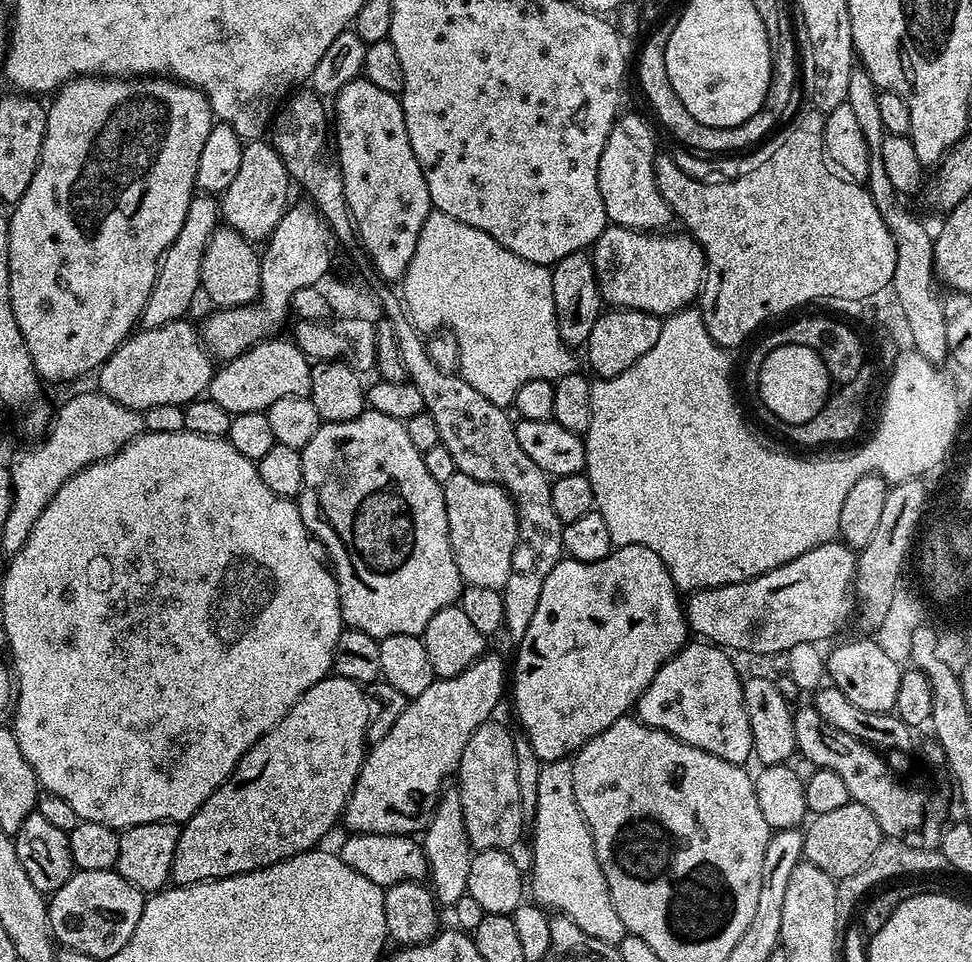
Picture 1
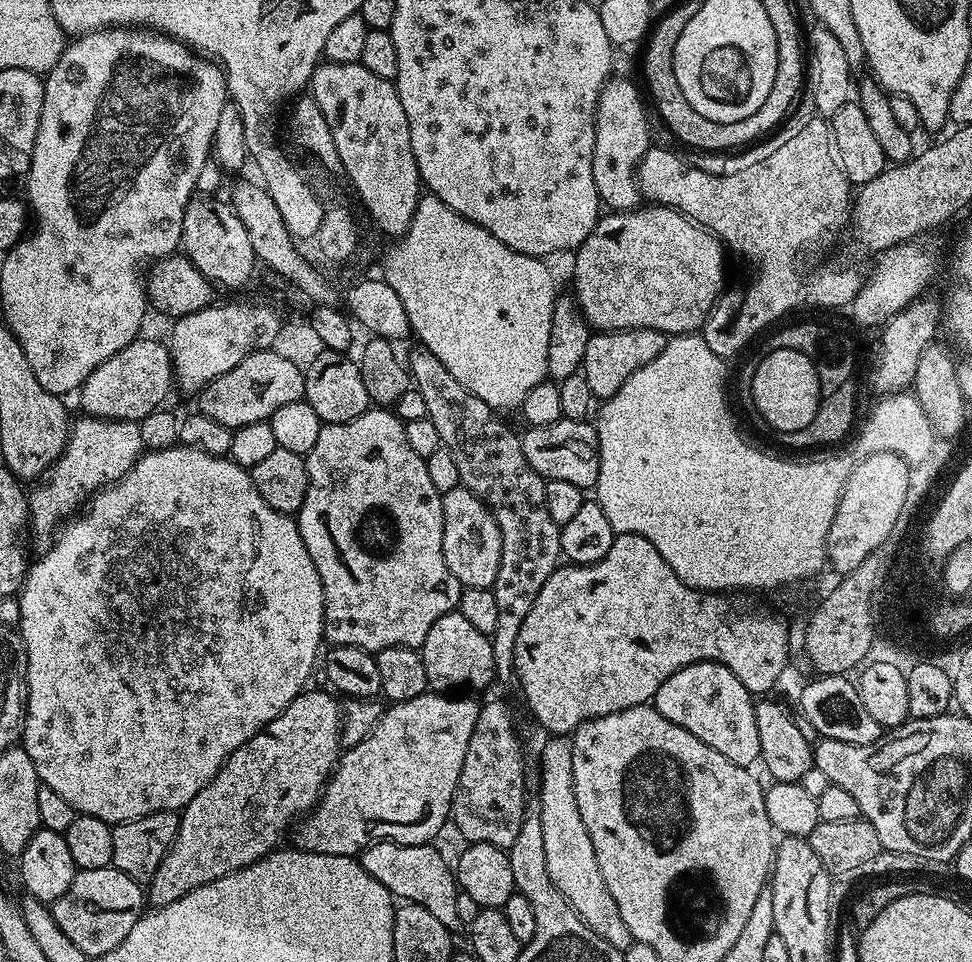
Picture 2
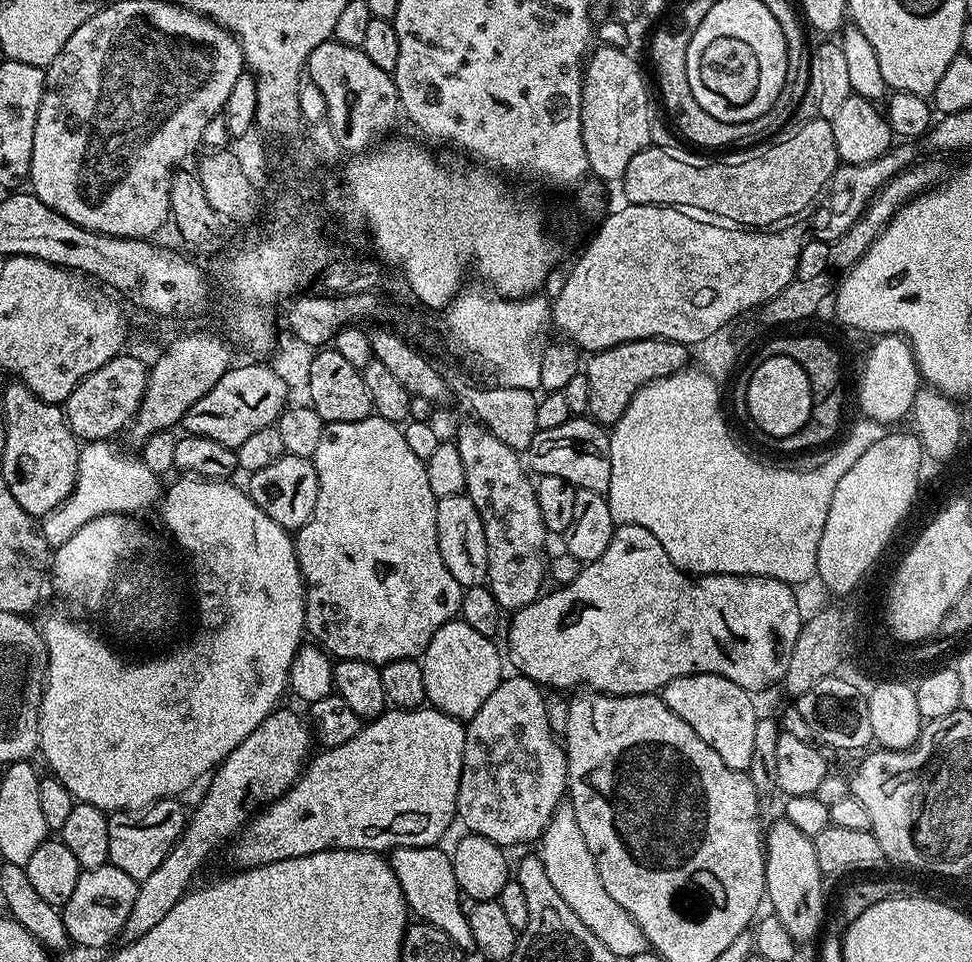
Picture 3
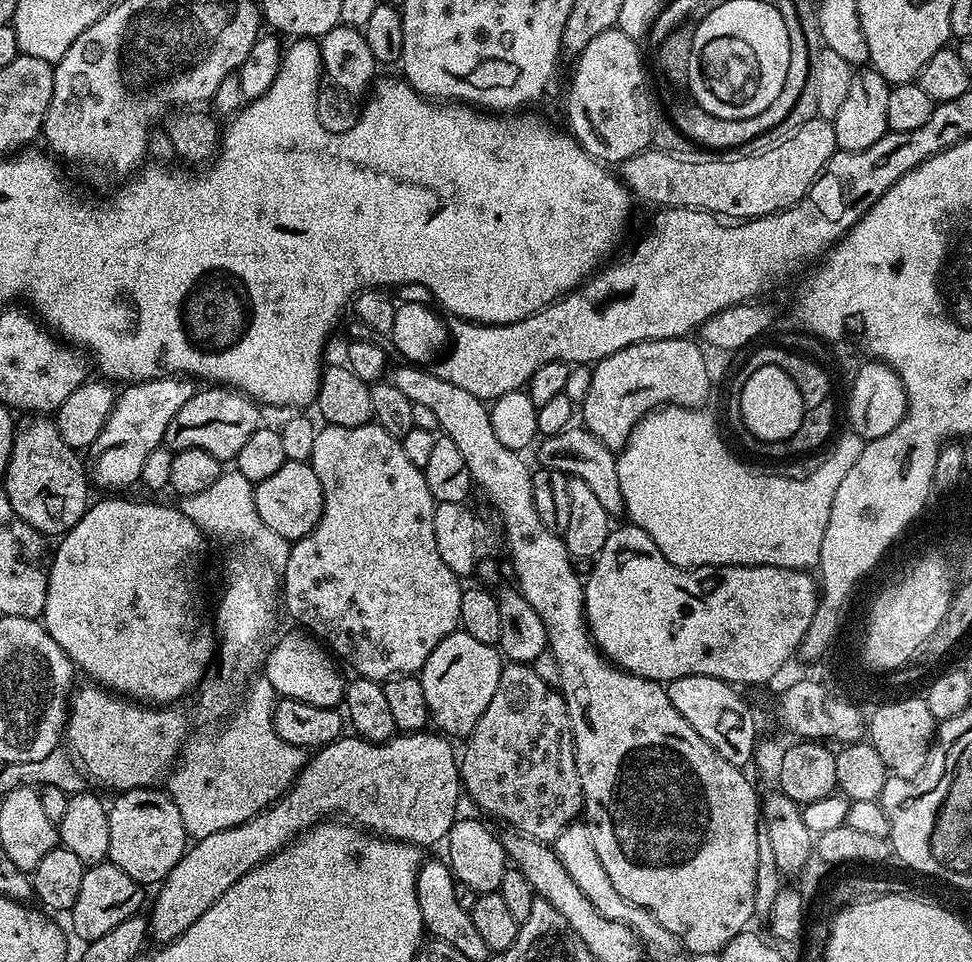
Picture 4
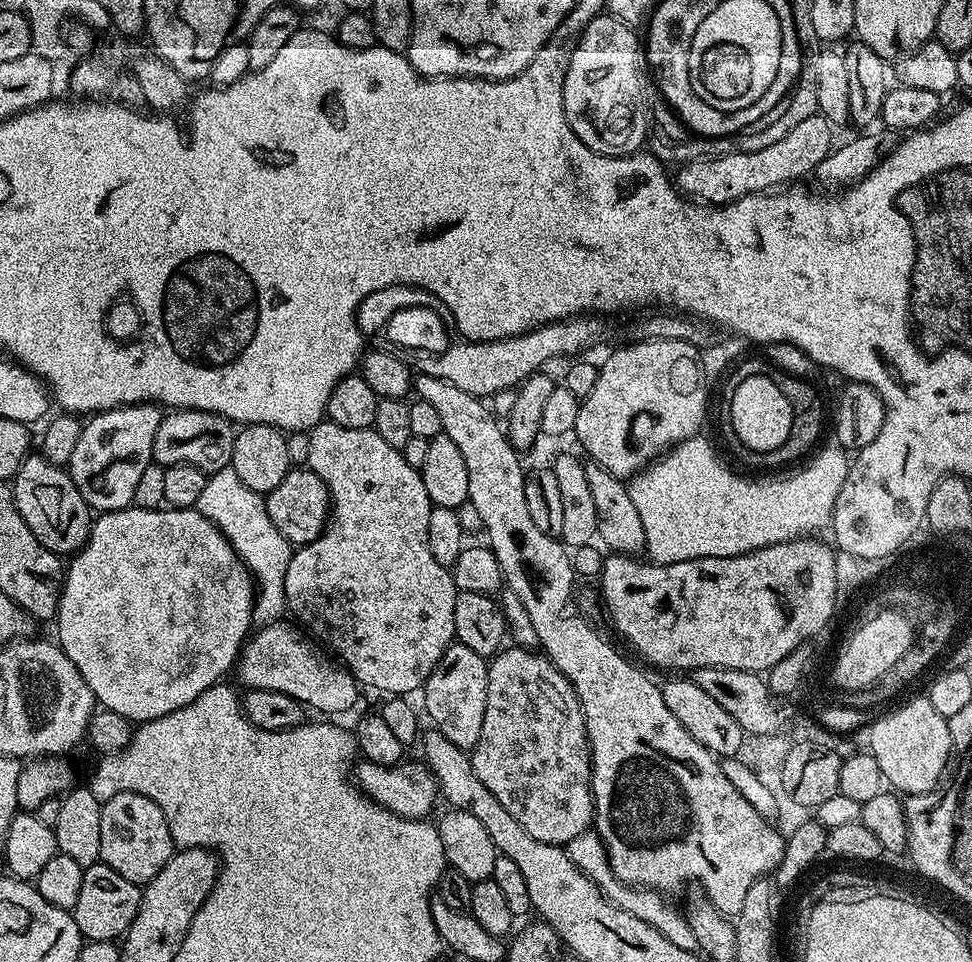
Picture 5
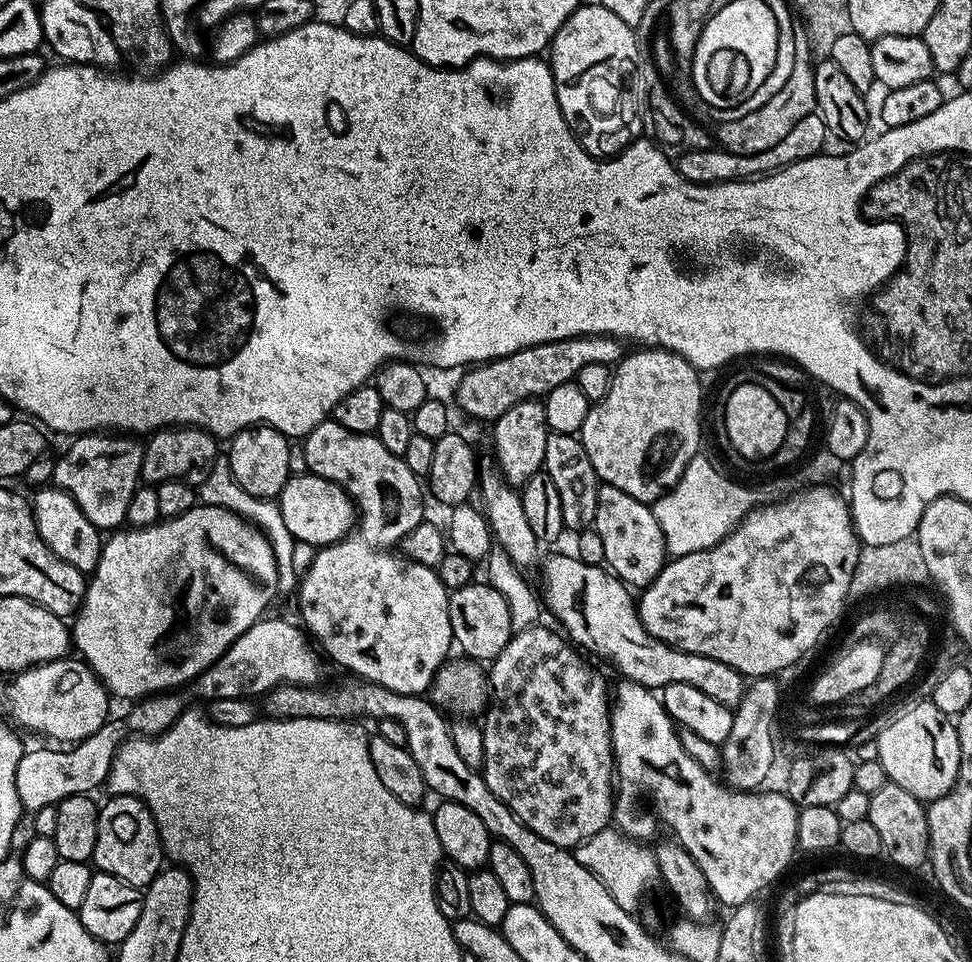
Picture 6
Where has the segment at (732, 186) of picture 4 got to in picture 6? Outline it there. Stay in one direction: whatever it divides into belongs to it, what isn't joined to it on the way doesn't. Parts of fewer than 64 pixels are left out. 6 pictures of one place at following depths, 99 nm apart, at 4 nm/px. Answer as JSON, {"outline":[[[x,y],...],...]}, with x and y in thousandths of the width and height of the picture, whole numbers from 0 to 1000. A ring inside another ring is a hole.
{"outline":[[[842,119],[825,123],[813,135],[809,143],[805,143],[799,151],[786,159],[775,162],[757,162],[744,156],[729,156],[726,158],[706,158],[694,167],[695,175],[704,184],[715,191],[745,191],[749,187],[767,187],[783,181],[796,179],[800,175],[808,175],[818,166],[828,166],[834,162],[845,161],[849,157],[848,149],[854,146],[854,138],[850,127]]]}

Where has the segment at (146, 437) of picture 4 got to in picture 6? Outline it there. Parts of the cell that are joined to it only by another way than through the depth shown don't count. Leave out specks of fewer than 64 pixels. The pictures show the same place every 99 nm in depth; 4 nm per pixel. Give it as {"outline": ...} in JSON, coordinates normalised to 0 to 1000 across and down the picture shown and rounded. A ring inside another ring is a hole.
{"outline":[[[93,449],[77,454],[74,462],[66,471],[58,474],[58,483],[53,494],[53,503],[72,512],[76,522],[80,522],[80,530],[97,543],[97,547],[104,551],[119,551],[130,542],[130,526],[134,526],[134,518],[145,502],[144,490],[148,475],[148,462],[136,451],[112,451],[111,449]]]}

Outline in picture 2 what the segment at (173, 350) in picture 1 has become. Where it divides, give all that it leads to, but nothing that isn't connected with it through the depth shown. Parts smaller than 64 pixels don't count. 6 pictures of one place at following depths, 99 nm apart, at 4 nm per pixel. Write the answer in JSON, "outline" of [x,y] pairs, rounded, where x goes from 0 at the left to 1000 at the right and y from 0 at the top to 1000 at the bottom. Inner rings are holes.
{"outline":[[[141,351],[135,358],[130,359],[117,372],[109,372],[101,385],[97,385],[88,393],[88,397],[80,404],[82,420],[86,423],[85,427],[93,432],[99,432],[102,437],[134,437],[143,439],[150,435],[150,430],[162,427],[165,420],[173,411],[179,407],[179,388],[177,386],[177,367],[173,364],[172,357],[160,353],[148,353]]]}

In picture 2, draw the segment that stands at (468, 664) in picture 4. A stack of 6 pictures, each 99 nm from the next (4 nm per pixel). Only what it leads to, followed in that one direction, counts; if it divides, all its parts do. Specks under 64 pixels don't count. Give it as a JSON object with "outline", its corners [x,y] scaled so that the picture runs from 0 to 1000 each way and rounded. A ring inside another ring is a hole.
{"outline":[[[472,634],[460,636],[455,642],[451,642],[451,647],[447,647],[447,651],[442,651],[442,659],[438,659],[430,677],[434,684],[434,692],[438,692],[438,705],[443,718],[469,721],[474,717],[486,717],[481,715],[498,715],[502,710],[510,707],[505,664],[500,659],[496,659],[496,655],[488,655],[488,651],[485,647],[479,647],[479,642],[475,642]]]}

